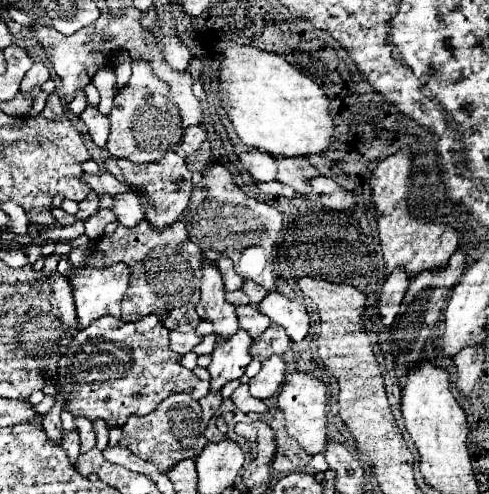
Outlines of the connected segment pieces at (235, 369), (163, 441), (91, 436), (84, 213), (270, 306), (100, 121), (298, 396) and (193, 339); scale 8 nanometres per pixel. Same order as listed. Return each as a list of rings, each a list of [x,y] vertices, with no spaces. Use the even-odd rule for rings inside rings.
[[[239,330],[229,340],[219,340],[215,344],[213,360],[207,368],[211,374],[209,392],[219,392],[227,382],[243,376],[247,364],[253,360],[249,356],[251,342],[253,338],[245,330]]]
[[[173,394],[159,404],[145,418],[131,416],[123,428],[121,444],[145,462],[153,462],[161,472],[167,472],[175,462],[183,458],[195,460],[207,444],[205,424],[201,420],[201,406],[189,394]]]
[[[75,418],[77,428],[79,428],[79,438],[81,438],[81,452],[89,452],[89,448],[95,446],[95,430],[87,418]]]
[[[91,192],[85,200],[79,202],[79,212],[75,214],[77,220],[87,220],[89,216],[93,216],[99,208],[99,198],[95,198],[95,192]]]
[[[269,292],[259,304],[259,312],[269,316],[275,324],[283,326],[293,342],[301,342],[307,336],[309,316],[303,304],[289,300],[279,292]]]
[[[87,106],[81,112],[81,120],[85,122],[85,126],[89,128],[89,136],[97,146],[105,146],[107,142],[107,134],[109,134],[109,120],[107,116],[103,116],[95,106]]]
[[[291,372],[285,374],[285,382],[279,394],[279,408],[285,414],[285,428],[289,436],[293,436],[303,450],[309,454],[321,454],[325,452],[325,428],[327,428],[327,384],[323,384],[319,378],[301,374],[301,372]]]
[[[191,330],[191,332],[171,332],[171,344],[169,344],[169,348],[173,350],[173,352],[177,352],[177,354],[187,354],[193,346],[197,346],[199,342],[201,342],[203,338],[201,336],[197,336],[197,332],[195,330]]]

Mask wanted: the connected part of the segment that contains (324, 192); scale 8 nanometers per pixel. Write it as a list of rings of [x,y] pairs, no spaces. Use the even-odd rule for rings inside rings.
[[[315,176],[313,180],[309,180],[309,184],[311,184],[311,192],[305,198],[319,200],[329,210],[343,210],[343,208],[351,208],[353,206],[353,200],[355,200],[353,192],[343,190],[331,178]]]

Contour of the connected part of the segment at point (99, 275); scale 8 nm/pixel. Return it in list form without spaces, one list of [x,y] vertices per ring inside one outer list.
[[[113,264],[111,268],[95,270],[95,268],[71,268],[65,272],[69,278],[69,284],[73,288],[73,300],[75,300],[75,312],[79,324],[85,328],[91,324],[91,320],[97,320],[101,316],[115,316],[121,318],[121,298],[129,286],[129,268],[125,264]]]

